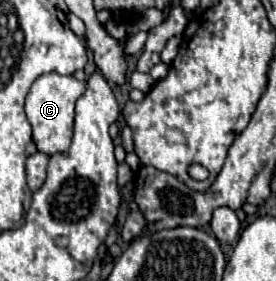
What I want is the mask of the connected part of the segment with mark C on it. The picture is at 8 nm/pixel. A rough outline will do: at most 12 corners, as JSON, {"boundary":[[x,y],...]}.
{"boundary":[[48,72],[26,98],[40,152],[70,148],[86,82]]}

